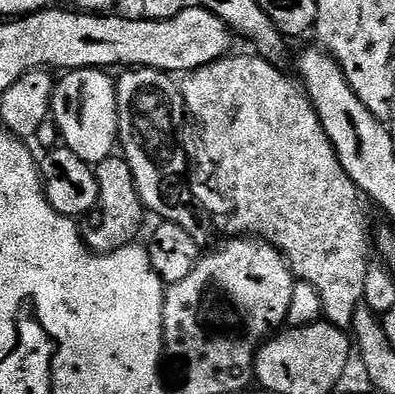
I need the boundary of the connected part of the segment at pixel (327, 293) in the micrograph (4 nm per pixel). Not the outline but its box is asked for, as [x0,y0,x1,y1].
[180,53,372,329]

